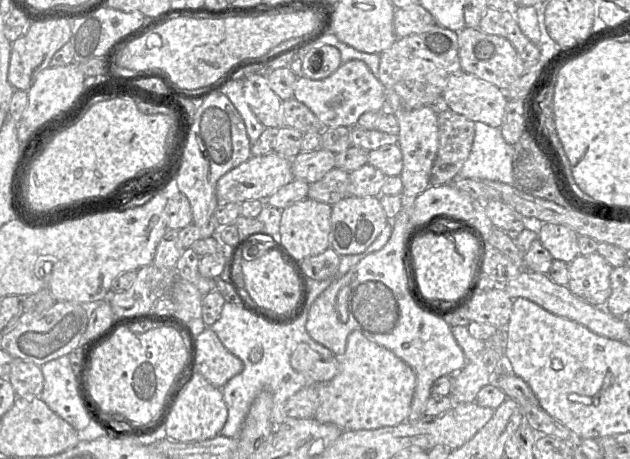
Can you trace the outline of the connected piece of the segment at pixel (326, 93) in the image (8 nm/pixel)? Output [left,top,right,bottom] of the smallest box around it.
[294,60,386,128]

